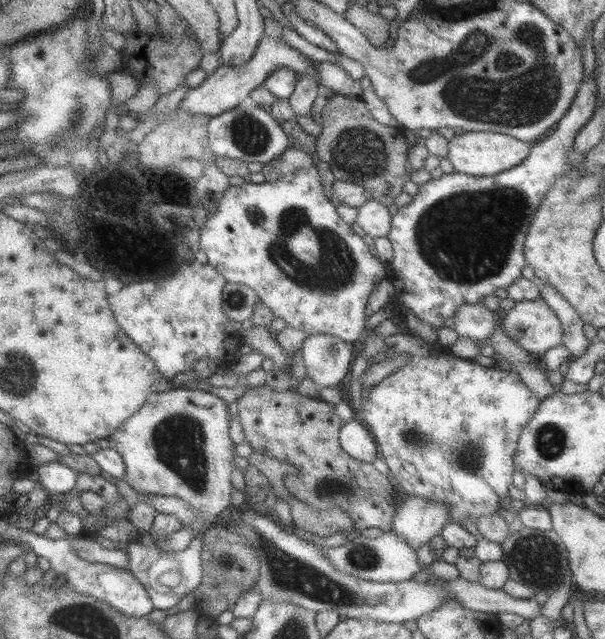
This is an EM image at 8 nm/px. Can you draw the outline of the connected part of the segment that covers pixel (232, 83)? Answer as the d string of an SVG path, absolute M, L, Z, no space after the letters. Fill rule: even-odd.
M263 34L250 60L242 66L218 65L214 72L206 75L206 78L198 86L185 93L177 105L177 109L182 112L189 112L189 114L203 114L211 118L238 105L243 98L250 94L251 90L262 85L263 80L274 69L288 67L298 75L304 73L315 78L315 72L311 68L311 64L312 61L300 54L298 50L282 43L282 41L268 39Z

